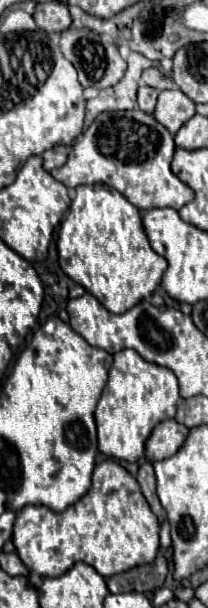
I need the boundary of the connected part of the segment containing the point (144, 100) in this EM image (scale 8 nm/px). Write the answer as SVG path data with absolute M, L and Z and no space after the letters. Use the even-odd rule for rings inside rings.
M140 85L138 89L138 107L144 111L144 113L154 113L154 107L156 107L156 101L158 101L158 91L148 87L148 85Z

